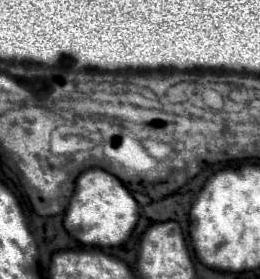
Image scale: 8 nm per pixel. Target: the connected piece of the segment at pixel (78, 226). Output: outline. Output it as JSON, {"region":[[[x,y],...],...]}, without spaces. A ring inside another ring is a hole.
{"region":[[[87,169],[75,183],[63,225],[71,237],[91,247],[117,247],[127,241],[139,219],[139,205],[123,183],[103,169]]]}

